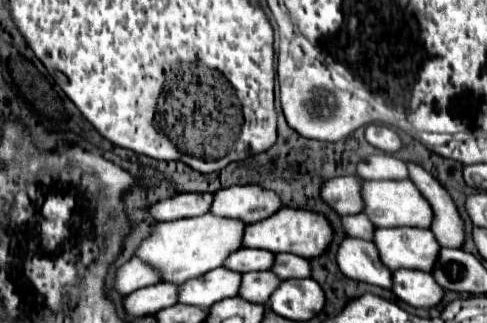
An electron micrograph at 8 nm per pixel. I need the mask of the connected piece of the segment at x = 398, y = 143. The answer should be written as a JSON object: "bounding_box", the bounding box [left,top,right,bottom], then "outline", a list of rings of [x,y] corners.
{"bounding_box":[366,124,402,154],"outline":[[[370,124],[366,128],[366,140],[374,148],[378,148],[382,152],[388,152],[388,154],[394,154],[402,148],[402,140],[396,134],[396,130],[392,130],[388,126],[380,126],[380,124]]]}

